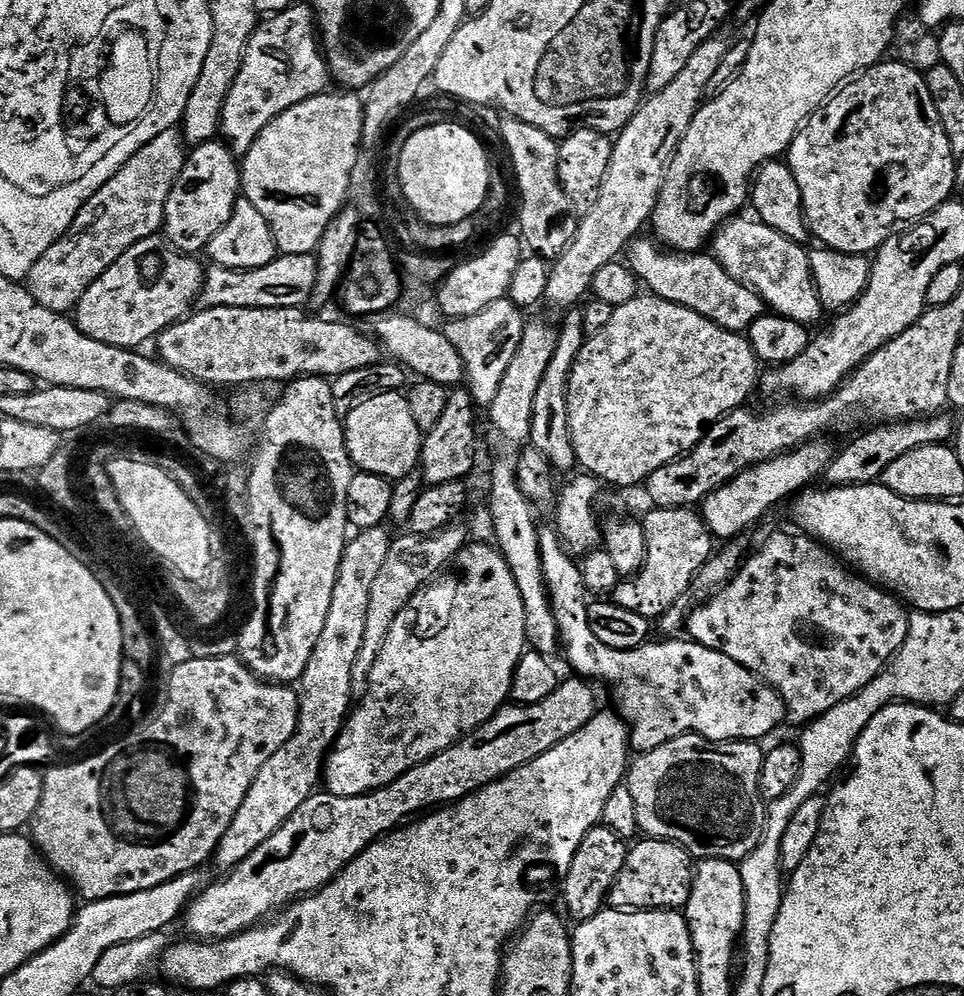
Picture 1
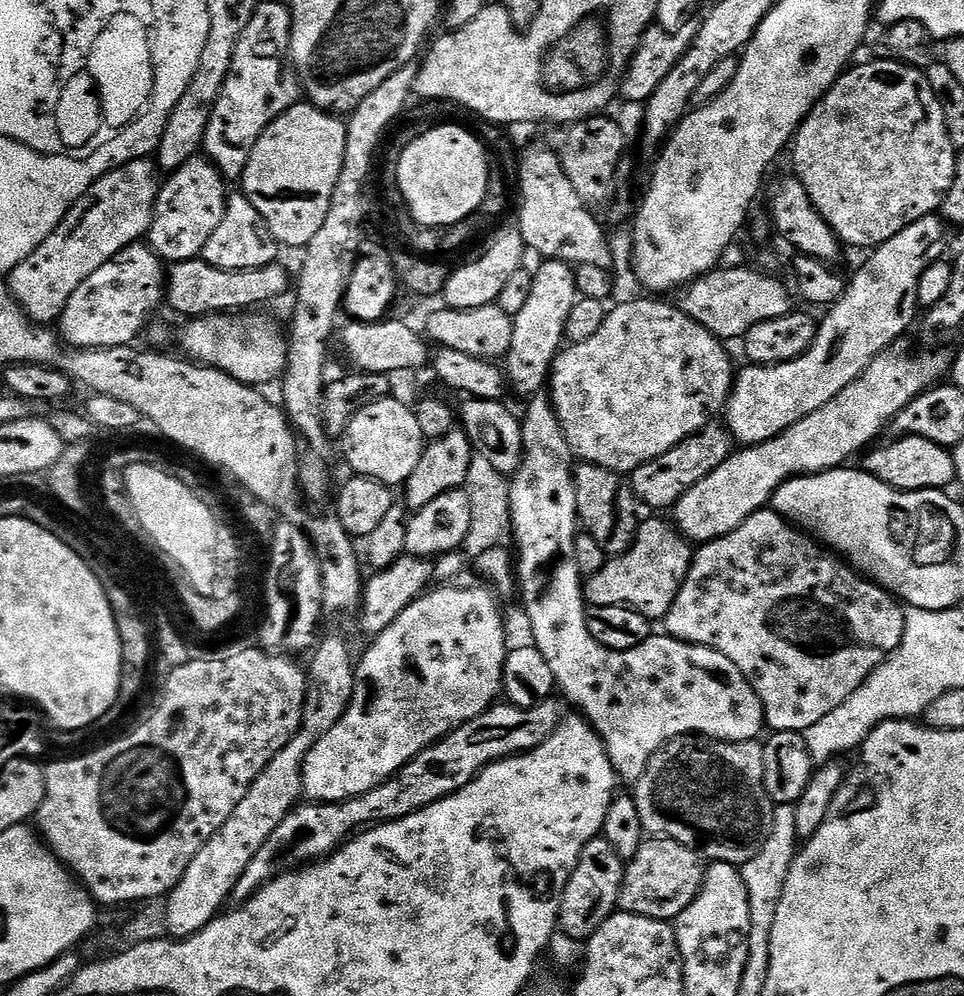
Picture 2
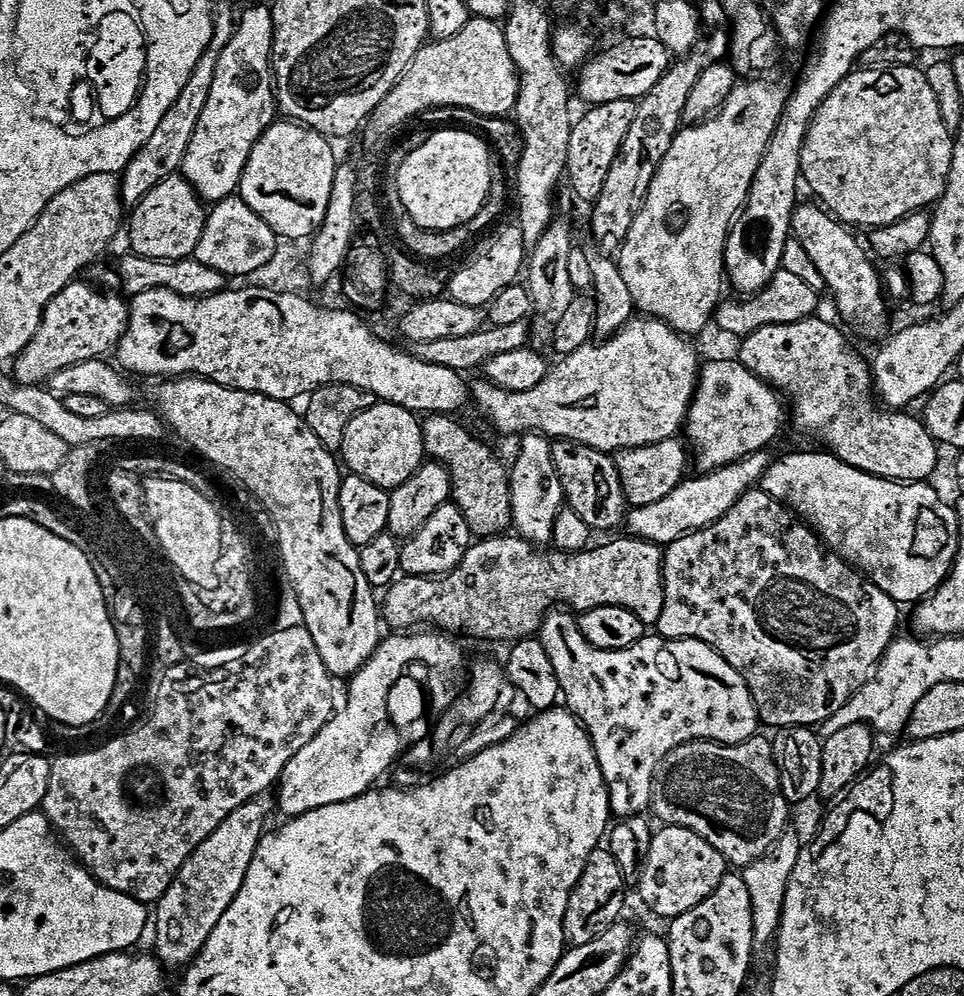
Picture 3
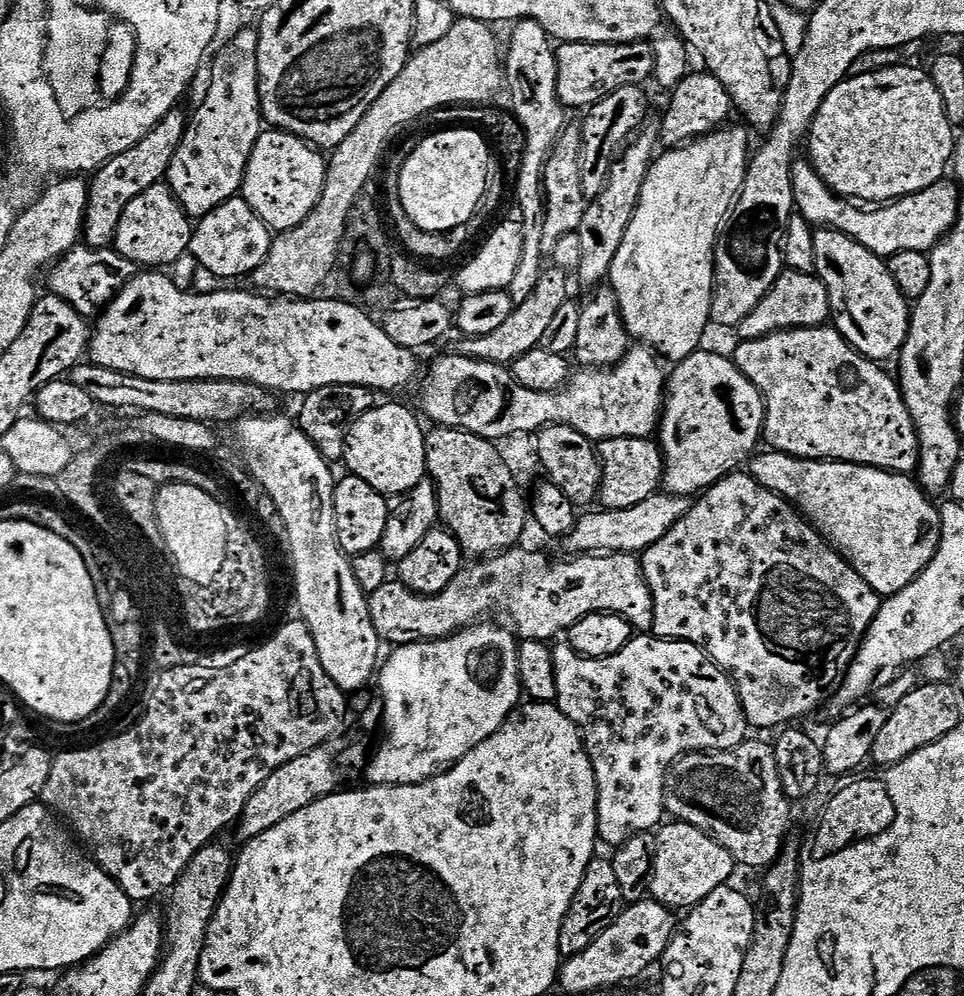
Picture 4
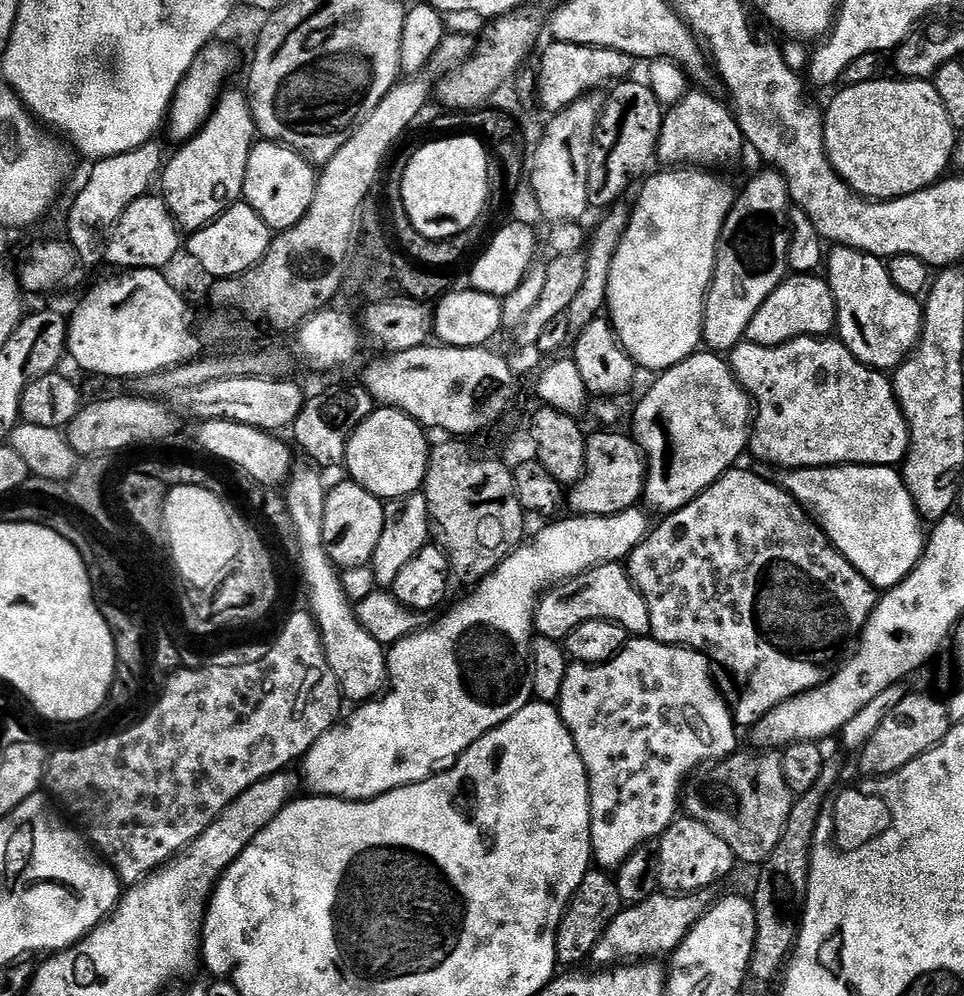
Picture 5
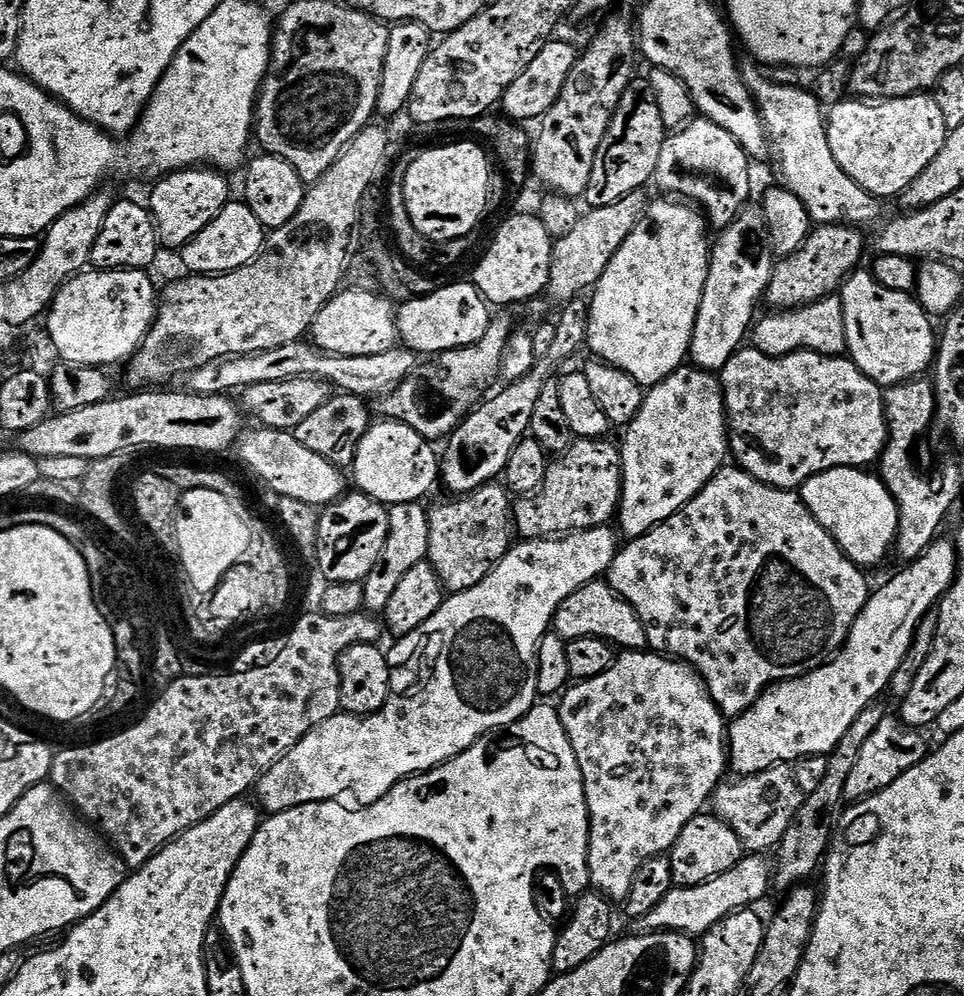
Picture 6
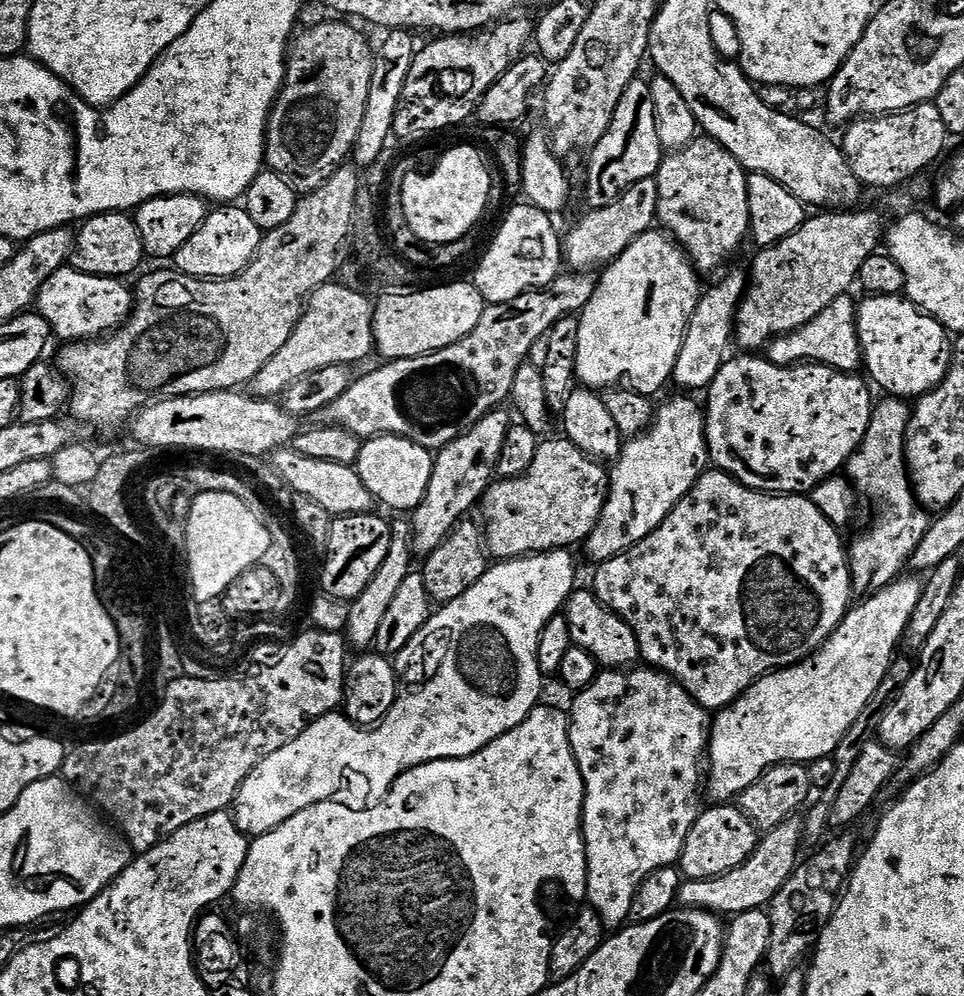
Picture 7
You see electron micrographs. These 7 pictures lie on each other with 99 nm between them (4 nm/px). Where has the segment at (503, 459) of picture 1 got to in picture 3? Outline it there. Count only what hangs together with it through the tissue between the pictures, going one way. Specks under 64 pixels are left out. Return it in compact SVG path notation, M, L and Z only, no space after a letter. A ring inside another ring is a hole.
M557 219L548 225L538 243L531 245L526 260L526 287L532 299L532 311L545 324L545 328L535 329L534 340L537 345L547 345L552 338L551 326L558 322L563 311L574 302L578 289L570 282L570 254L574 247L572 232L564 220ZM528 276L528 280L527 280ZM540 343L540 344L539 344Z

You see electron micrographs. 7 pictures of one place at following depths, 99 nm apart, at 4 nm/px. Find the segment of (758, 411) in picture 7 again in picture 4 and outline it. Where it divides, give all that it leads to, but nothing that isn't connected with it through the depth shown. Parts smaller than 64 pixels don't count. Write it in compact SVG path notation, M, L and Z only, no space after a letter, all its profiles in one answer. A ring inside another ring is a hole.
M821 326L818 328L794 328L791 332L772 332L757 340L740 340L737 343L734 359L736 369L749 380L760 392L764 399L764 431L763 439L768 440L767 447L773 452L781 452L787 456L796 456L799 460L841 460L847 464L861 464L867 468L880 468L884 472L897 474L912 474L917 471L920 463L920 443L914 422L910 418L910 410L906 410L906 402L900 393L900 385L895 379L892 380L883 372L881 365L875 360L868 360L852 349L852 345L844 339L842 333L837 332L835 327Z

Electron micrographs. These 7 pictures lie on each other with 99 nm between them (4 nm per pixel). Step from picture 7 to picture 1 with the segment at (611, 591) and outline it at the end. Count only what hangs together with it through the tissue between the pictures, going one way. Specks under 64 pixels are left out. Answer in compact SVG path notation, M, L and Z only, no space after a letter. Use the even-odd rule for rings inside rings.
M776 532L773 536L766 537L764 545L749 560L747 557L741 563L740 571L723 588L711 593L707 599L700 602L697 608L695 605L689 611L686 621L686 632L695 643L706 646L710 650L718 650L722 654L726 654L726 658L734 658L734 662L738 662L746 670L756 673L784 701L787 723L789 725L792 723L800 724L799 726L807 726L813 720L817 720L822 714L826 714L826 710L838 706L838 702L850 698L855 692L860 692L883 670L885 664L900 649L902 642L906 638L909 613L907 611L904 612L905 605L895 595L889 594L883 587L877 586L873 581L861 578L847 563L842 562L841 557L825 547L819 539L813 538L808 534L796 535L800 536L791 536L788 532Z

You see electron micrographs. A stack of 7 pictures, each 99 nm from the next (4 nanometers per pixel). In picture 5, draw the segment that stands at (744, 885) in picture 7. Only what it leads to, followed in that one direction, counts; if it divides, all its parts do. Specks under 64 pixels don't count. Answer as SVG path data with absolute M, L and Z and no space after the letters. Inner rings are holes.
M657 894L646 898L646 902L641 904L629 904L621 907L620 913L614 918L614 922L610 922L610 926L606 930L606 934L602 934L602 938L598 942L598 946L592 951L591 959L597 960L600 966L620 966L625 962L636 962L641 958L660 958L660 955L671 954L676 951L676 947L680 945L686 938L686 934L690 934L693 926L704 917L704 913L710 907L710 900L707 900L704 894Z

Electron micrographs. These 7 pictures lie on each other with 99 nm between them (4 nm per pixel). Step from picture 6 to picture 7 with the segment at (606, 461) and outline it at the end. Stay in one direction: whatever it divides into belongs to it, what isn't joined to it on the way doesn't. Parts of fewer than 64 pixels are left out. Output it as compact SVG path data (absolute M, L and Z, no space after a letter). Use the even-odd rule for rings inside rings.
M544 438L540 440L538 450L534 454L534 462L530 462L530 470L526 474L519 476L514 480L497 479L488 485L488 491L484 493L482 509L484 508L484 520L482 519L482 531L484 534L484 543L486 551L493 561L517 560L519 556L534 556L537 552L555 552L557 550L568 550L573 546L571 544L583 545L587 541L588 535L598 526L598 518L604 509L604 503L608 501L608 477L609 469L599 460L593 460L592 457L582 454L578 446L574 446L566 438L552 440L553 438Z

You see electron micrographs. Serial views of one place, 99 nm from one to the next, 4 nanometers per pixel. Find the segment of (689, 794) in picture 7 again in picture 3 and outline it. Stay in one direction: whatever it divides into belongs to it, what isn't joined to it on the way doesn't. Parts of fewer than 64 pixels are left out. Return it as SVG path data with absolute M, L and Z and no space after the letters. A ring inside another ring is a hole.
M568 610L550 611L544 617L538 638L546 646L550 662L554 662L554 674L558 674L567 711L579 720L592 740L604 785L608 787L613 817L639 816L649 811L656 767L678 746L695 740L741 744L757 735L761 727L756 703L742 674L726 658L697 640L665 640L659 634L648 634L626 650L598 650L582 638L579 619Z

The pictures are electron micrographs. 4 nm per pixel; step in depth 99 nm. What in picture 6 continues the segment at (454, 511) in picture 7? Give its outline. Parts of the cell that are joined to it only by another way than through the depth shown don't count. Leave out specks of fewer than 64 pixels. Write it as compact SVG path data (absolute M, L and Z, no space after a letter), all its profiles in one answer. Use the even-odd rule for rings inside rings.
M577 298L569 300L559 311L560 317L554 320L554 342L550 350L546 350L546 354L537 359L530 374L521 380L505 383L505 388L497 396L489 395L477 404L456 427L456 431L447 437L448 449L442 452L440 460L440 480L457 497L477 492L485 484L503 477L510 462L510 454L514 454L514 446L518 446L518 442L529 435L534 404L542 395L542 386L557 375L556 367L559 364L566 363L579 348L585 347L588 339L588 304Z

